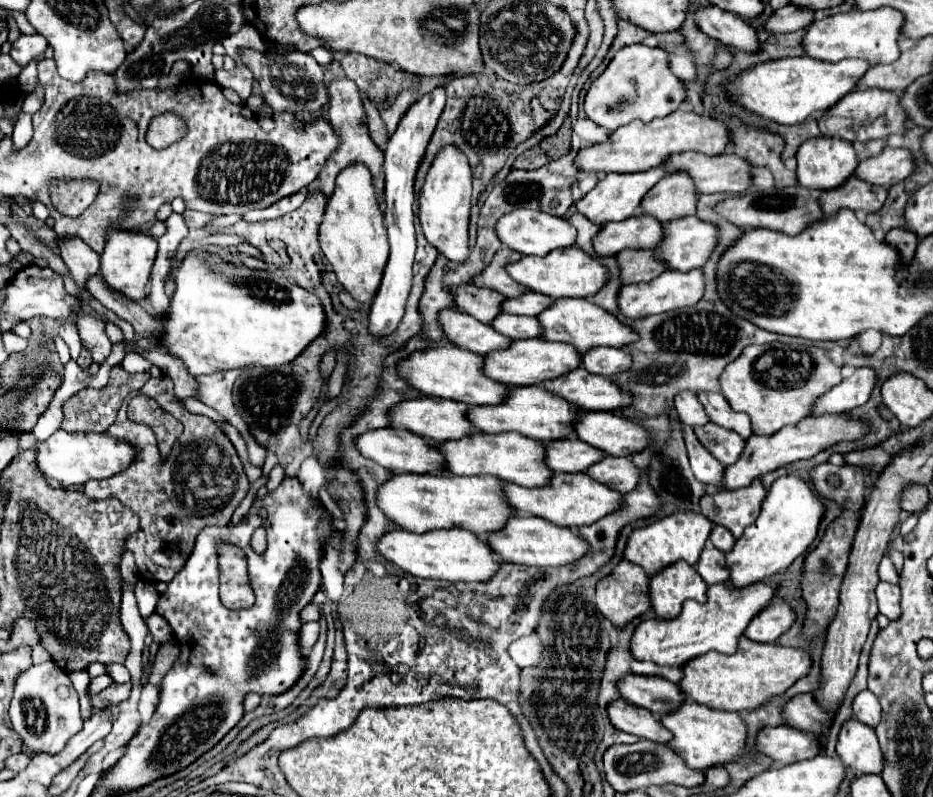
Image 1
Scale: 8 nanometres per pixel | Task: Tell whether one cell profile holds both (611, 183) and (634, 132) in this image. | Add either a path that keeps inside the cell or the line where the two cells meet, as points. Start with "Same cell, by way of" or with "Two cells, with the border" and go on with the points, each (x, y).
Two cells, with the border (599, 177), (602, 177), (604, 176), (604, 174), (607, 173), (638, 173), (641, 171), (648, 171), (649, 169), (652, 169), (656, 166), (661, 166)

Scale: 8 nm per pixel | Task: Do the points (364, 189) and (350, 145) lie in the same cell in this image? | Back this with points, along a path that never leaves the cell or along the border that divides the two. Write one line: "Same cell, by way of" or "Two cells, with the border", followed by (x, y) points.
Two cells, with the border (327, 198), (333, 194), (337, 175), (347, 165), (361, 162), (373, 174), (376, 194), (380, 204)

